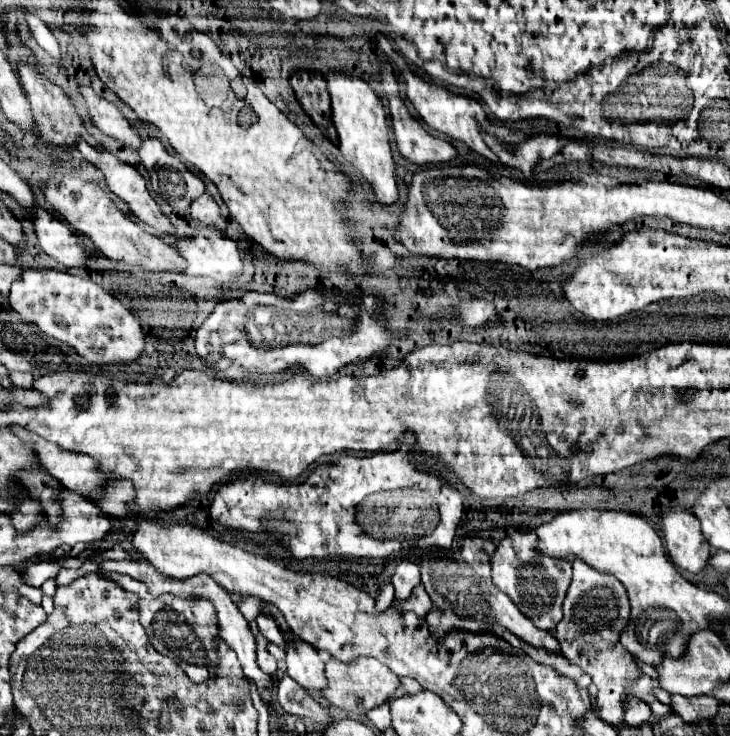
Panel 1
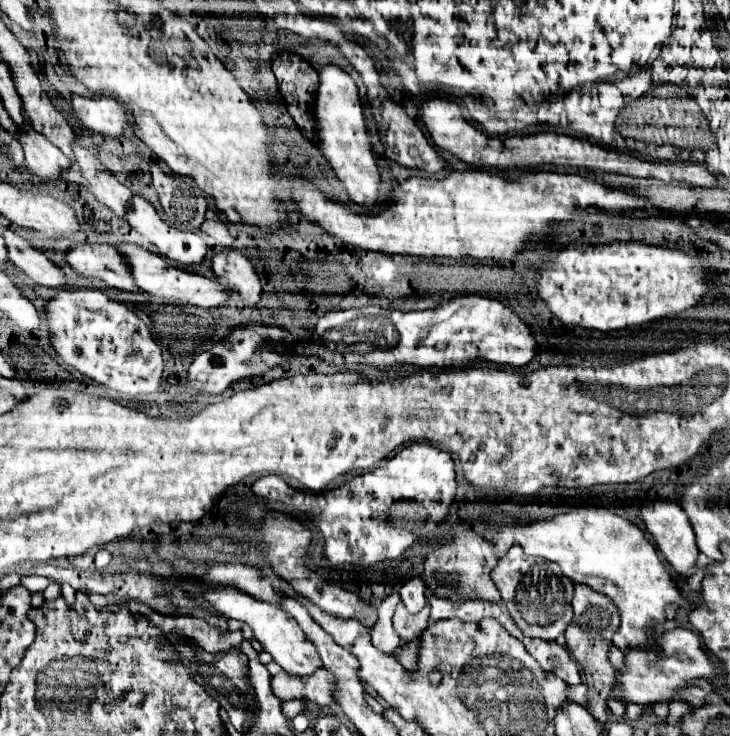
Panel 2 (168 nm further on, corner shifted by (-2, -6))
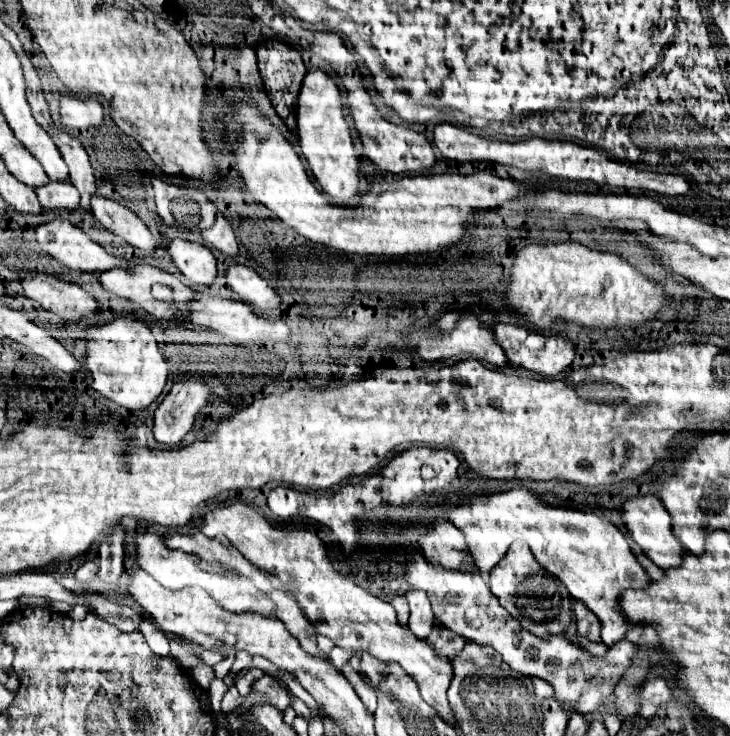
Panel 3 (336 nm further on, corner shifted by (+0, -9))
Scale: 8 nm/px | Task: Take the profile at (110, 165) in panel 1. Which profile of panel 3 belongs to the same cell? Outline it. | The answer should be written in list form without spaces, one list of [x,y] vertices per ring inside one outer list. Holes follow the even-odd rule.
[[[173,240],[167,248],[181,274],[199,286],[211,286],[217,276],[217,260],[209,248],[189,240]]]

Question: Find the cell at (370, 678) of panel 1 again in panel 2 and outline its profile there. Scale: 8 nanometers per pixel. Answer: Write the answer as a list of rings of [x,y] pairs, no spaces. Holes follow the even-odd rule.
[[[319,669],[309,677],[297,677],[283,671],[279,675],[273,675],[271,685],[273,685],[273,693],[281,701],[301,699],[301,701],[313,701],[319,707],[335,705],[335,697],[333,697],[335,679],[327,669]]]

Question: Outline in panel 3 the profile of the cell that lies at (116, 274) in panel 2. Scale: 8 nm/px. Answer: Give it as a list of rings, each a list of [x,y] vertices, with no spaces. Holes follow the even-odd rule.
[[[135,266],[135,272],[121,272],[119,268],[111,270],[111,272],[103,272],[103,276],[99,276],[99,282],[105,290],[111,290],[115,296],[137,302],[151,316],[159,316],[159,314],[163,314],[163,318],[181,316],[181,320],[185,320],[183,318],[185,314],[183,312],[179,314],[179,310],[185,310],[185,296],[189,298],[191,288],[185,286],[177,278],[177,274],[167,274],[167,272],[163,272],[159,268],[153,268],[153,266]],[[153,284],[165,284],[165,286],[173,288],[173,292],[175,292],[173,298],[179,304],[179,310],[173,310],[173,308],[165,310],[165,304],[157,302],[151,296],[151,286]]]

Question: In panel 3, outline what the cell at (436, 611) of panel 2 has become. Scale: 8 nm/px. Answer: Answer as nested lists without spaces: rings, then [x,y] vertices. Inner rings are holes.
[[[415,554],[413,558],[409,558],[405,564],[405,576],[413,588],[421,588],[427,592],[433,606],[433,614],[445,628],[453,630],[465,640],[495,648],[501,654],[503,662],[507,662],[521,676],[541,678],[549,682],[555,690],[555,700],[559,704],[565,702],[573,712],[587,714],[593,708],[597,708],[603,700],[613,698],[615,682],[631,666],[629,658],[637,652],[637,646],[633,646],[627,640],[619,640],[607,650],[605,656],[587,656],[587,652],[571,644],[565,636],[539,638],[527,630],[521,630],[521,624],[499,604],[499,600],[483,582],[479,572],[445,570],[423,560],[427,560],[423,554]],[[585,668],[589,668],[589,678],[583,674]]]

